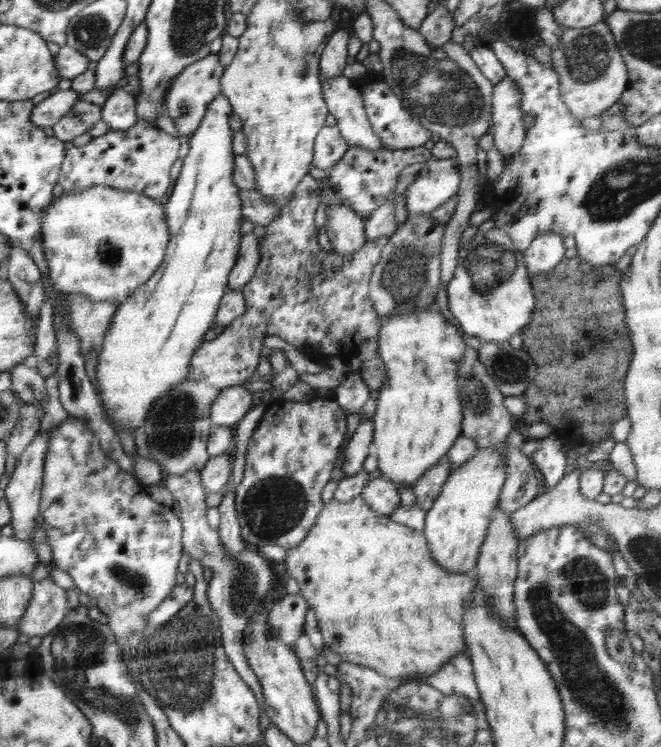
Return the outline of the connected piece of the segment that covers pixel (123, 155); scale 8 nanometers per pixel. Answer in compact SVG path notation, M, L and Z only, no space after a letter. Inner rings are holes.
M140 117L134 126L124 130L110 130L105 136L94 137L86 146L66 149L58 184L67 192L80 192L92 186L138 192L159 200L170 184L170 168L178 158L181 143L156 124Z

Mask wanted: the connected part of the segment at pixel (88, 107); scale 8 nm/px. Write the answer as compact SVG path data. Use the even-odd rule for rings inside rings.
M78 98L78 101L74 103L74 108L51 127L54 137L65 143L88 132L101 118L102 105Z

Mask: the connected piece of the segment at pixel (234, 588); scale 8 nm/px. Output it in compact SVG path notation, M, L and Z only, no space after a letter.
M192 468L179 478L167 478L165 485L168 491L171 492L176 506L179 506L180 509L178 518L182 523L182 554L188 553L190 560L196 560L204 570L210 570L206 598L210 603L210 607L218 616L223 638L222 646L229 661L233 664L234 670L238 672L240 678L250 686L255 694L261 715L259 724L264 731L273 724L268 718L268 713L266 713L260 681L250 668L243 648L244 629L249 624L250 618L258 611L258 607L264 601L268 590L272 588L274 575L270 570L270 566L268 566L269 562L264 556L259 556L258 553L250 550L240 552L240 556L236 559L232 559L232 556L228 554L228 550L222 544L217 528L212 528L206 521L208 505L205 503L206 491L202 487L199 470Z

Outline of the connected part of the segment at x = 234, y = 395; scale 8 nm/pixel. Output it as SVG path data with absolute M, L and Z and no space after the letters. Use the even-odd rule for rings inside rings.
M242 385L230 386L220 391L211 407L213 425L237 426L254 406L255 394L246 391Z

